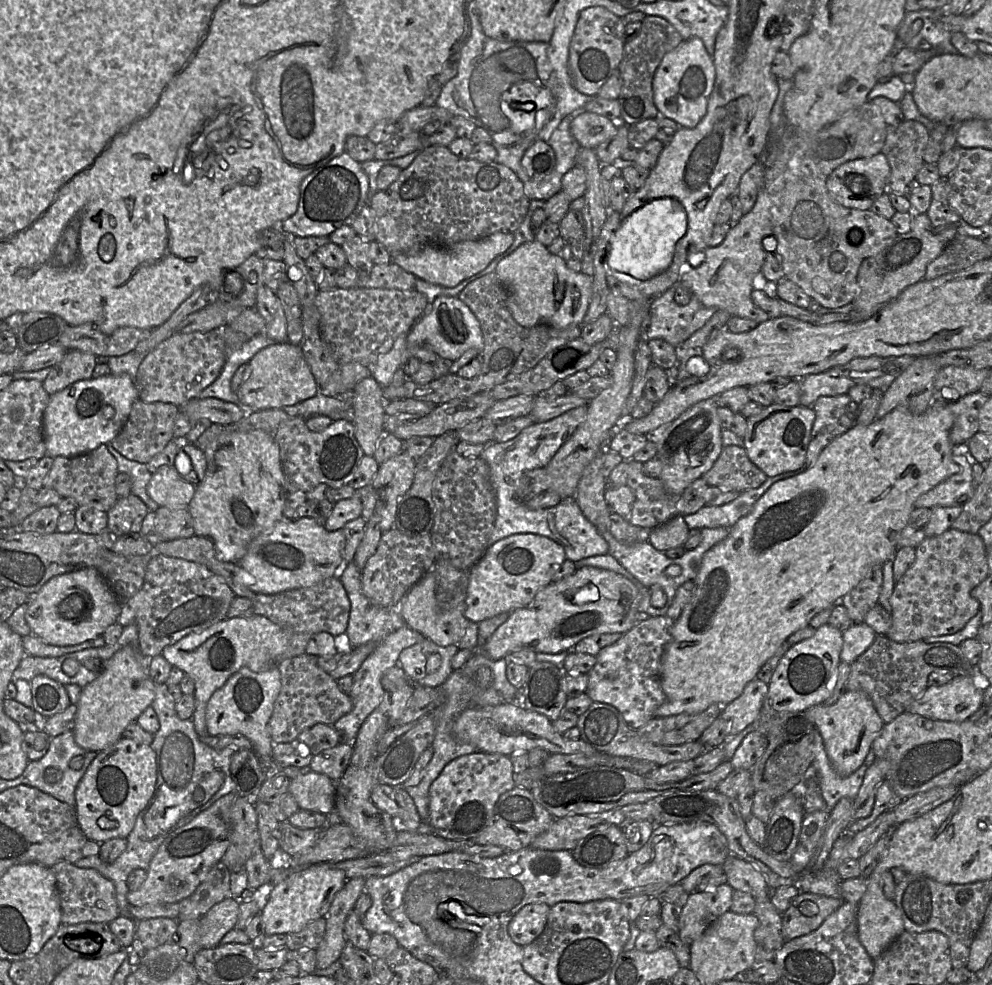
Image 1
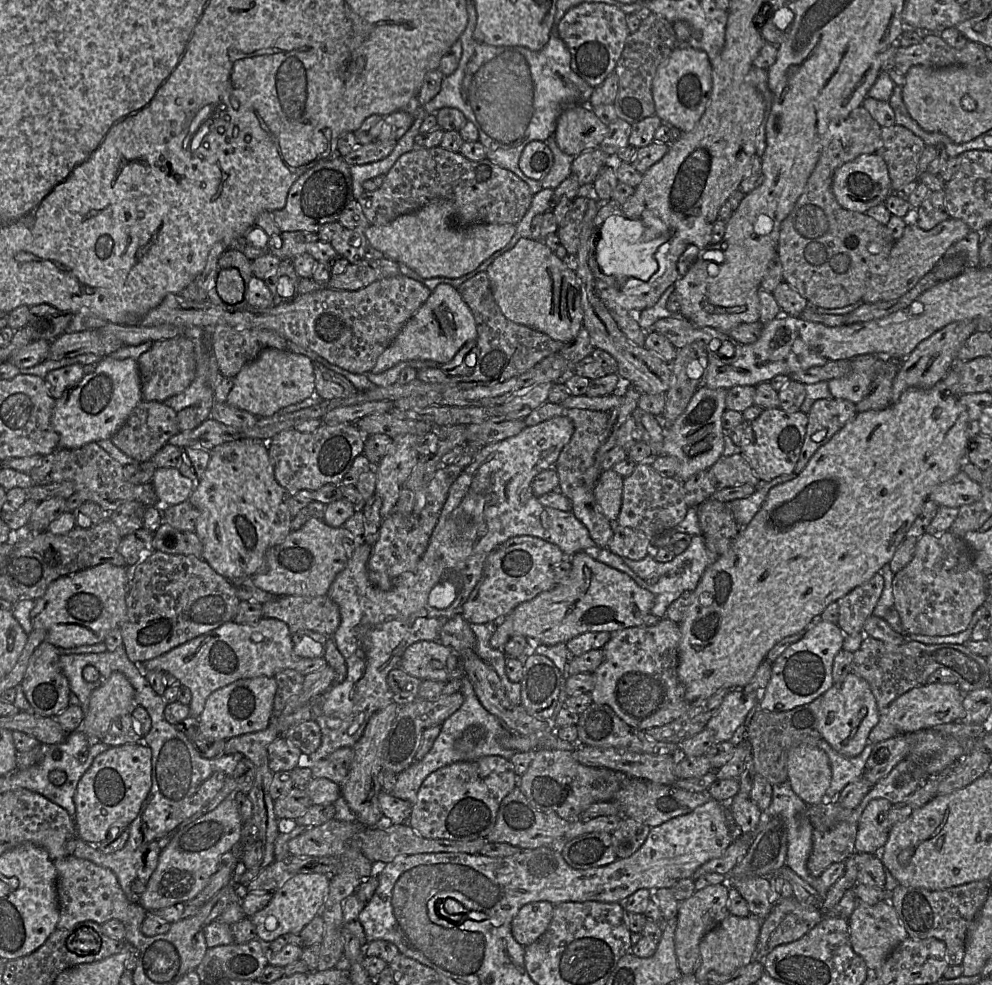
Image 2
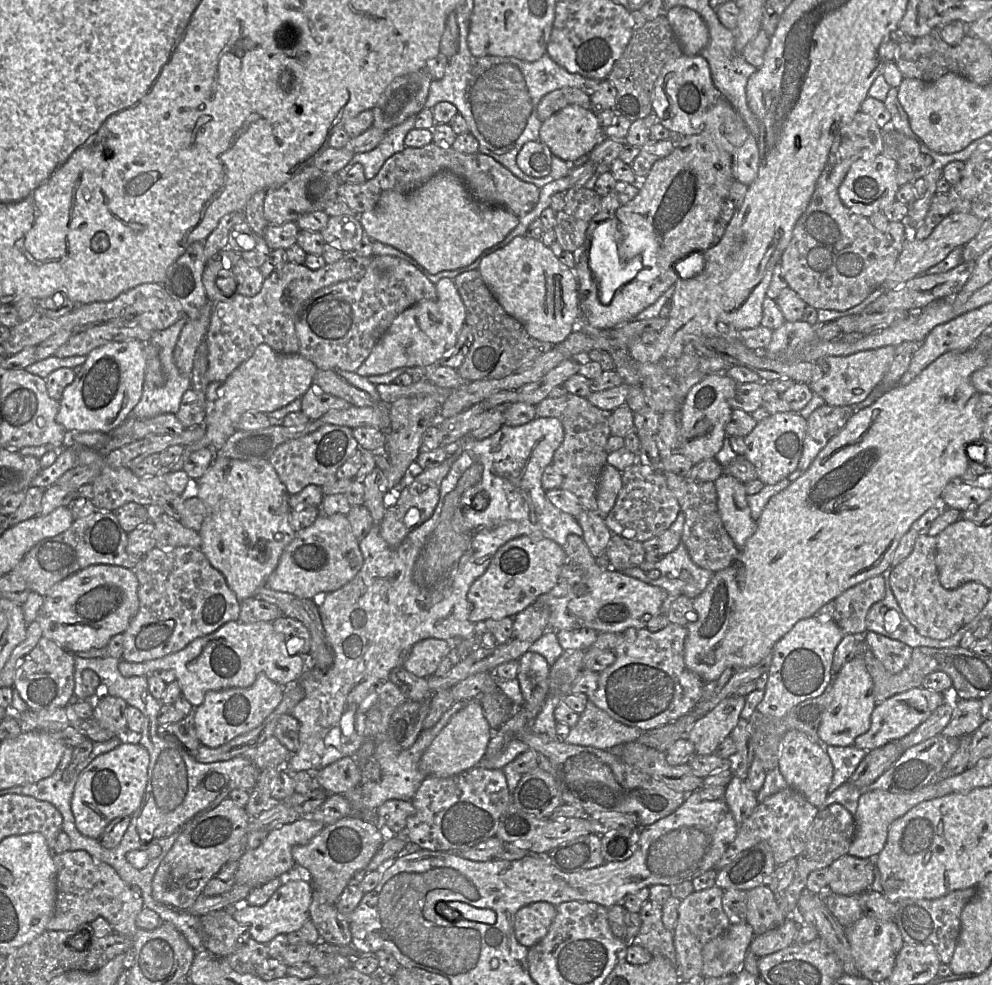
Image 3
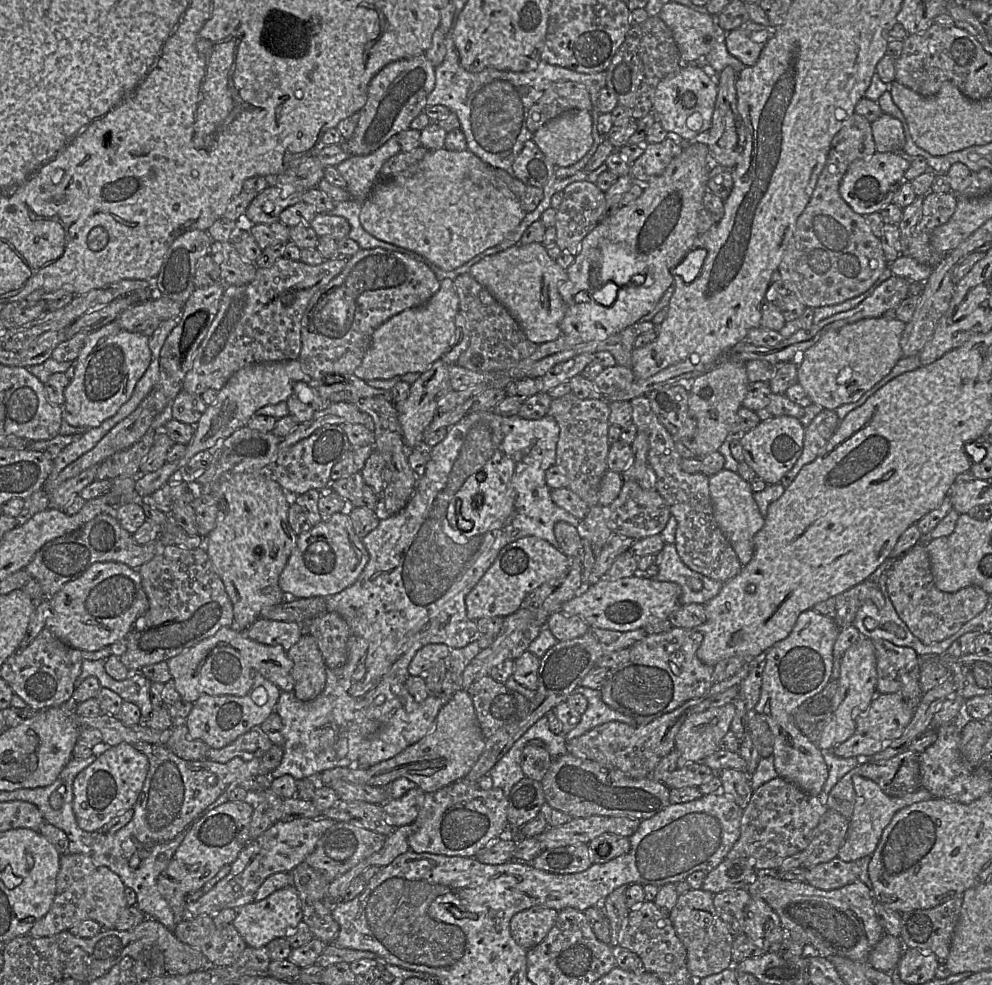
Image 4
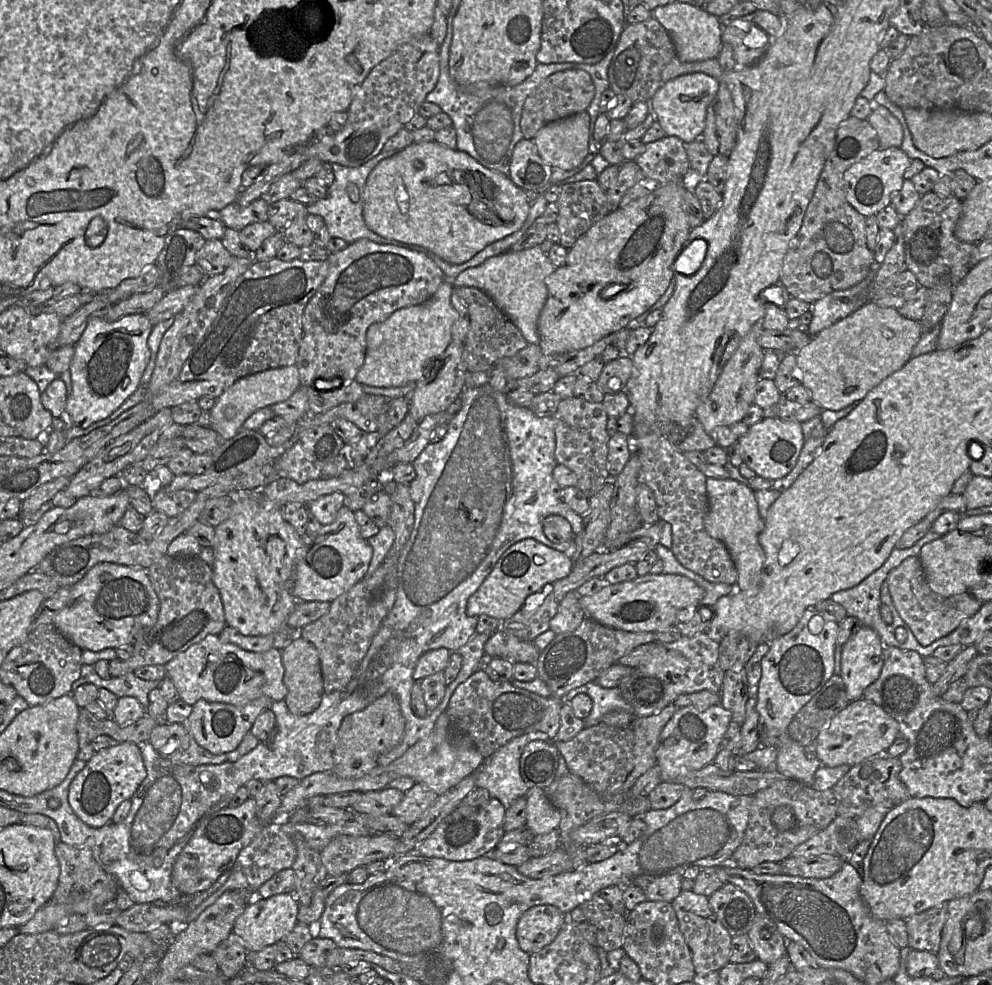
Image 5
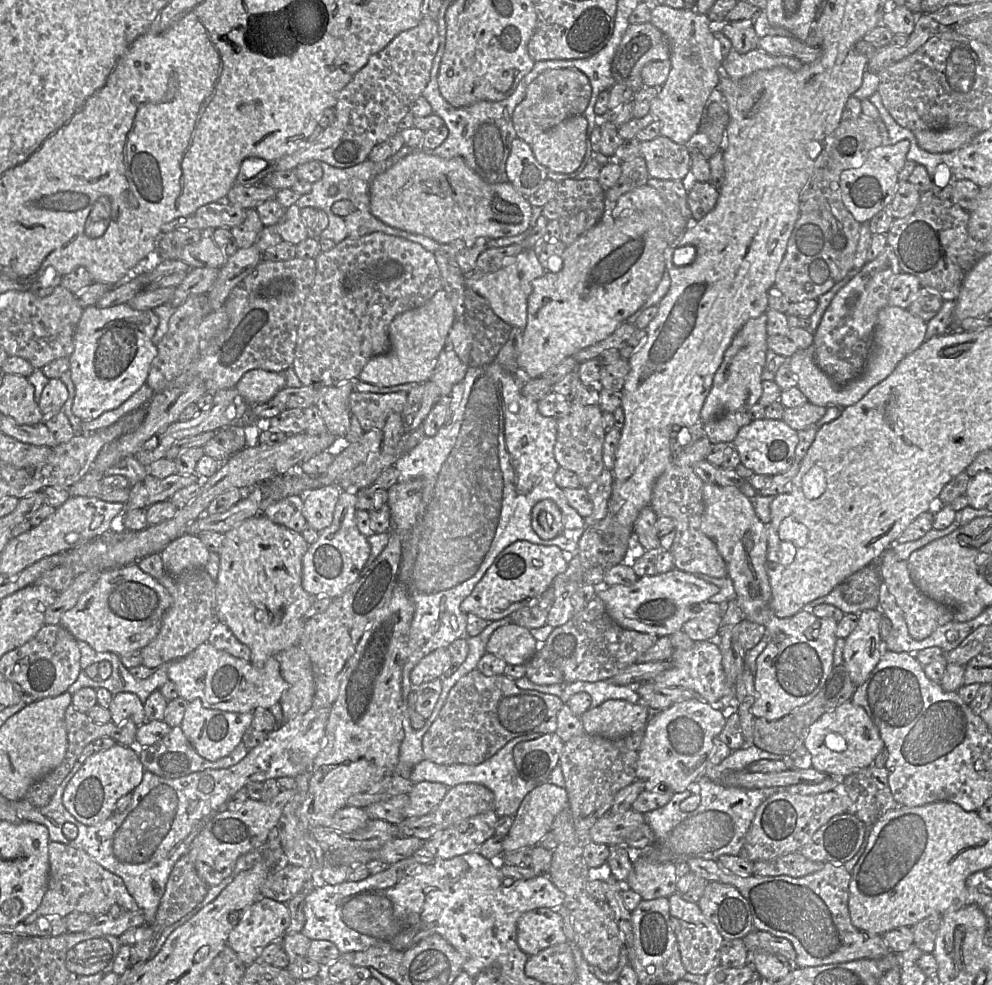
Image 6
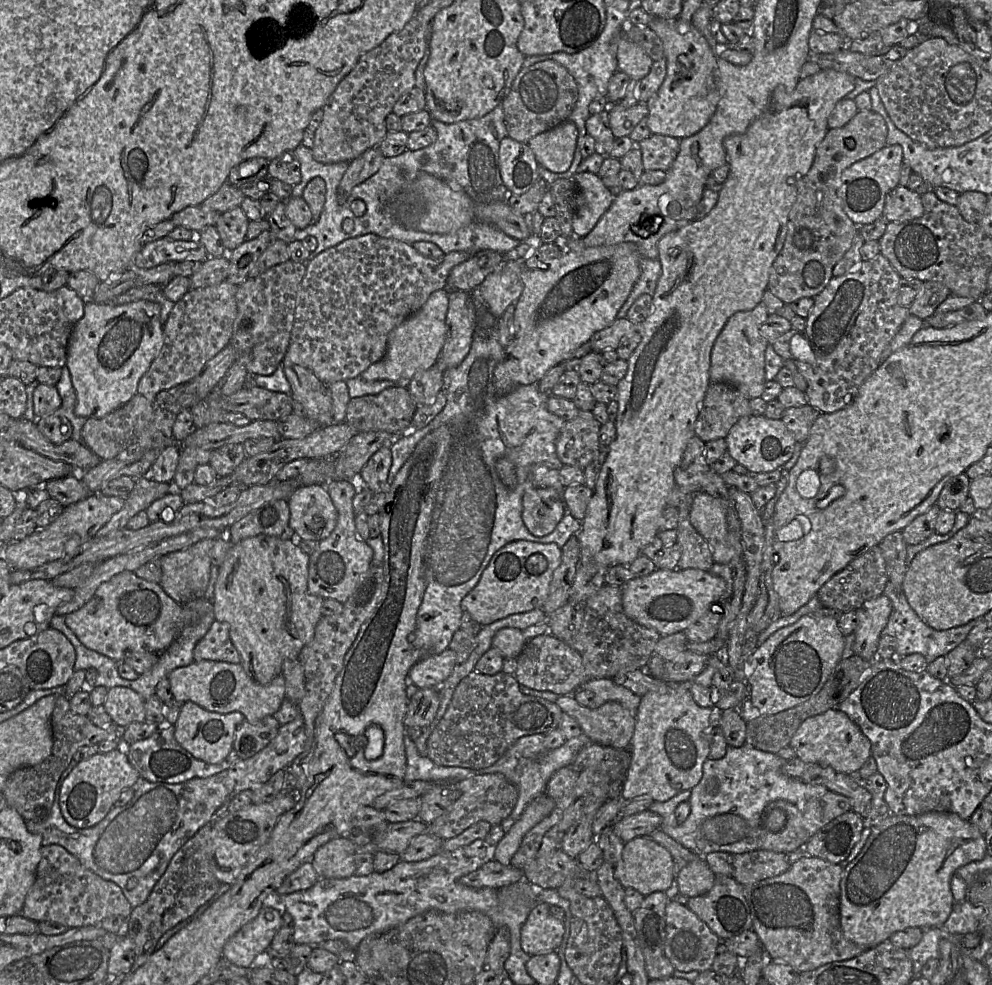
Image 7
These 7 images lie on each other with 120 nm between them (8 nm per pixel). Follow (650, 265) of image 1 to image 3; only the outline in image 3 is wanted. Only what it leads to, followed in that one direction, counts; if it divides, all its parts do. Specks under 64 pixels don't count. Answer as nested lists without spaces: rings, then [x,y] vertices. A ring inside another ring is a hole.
[[[610,218],[603,221],[594,230],[590,242],[586,245],[589,268],[598,284],[598,298],[600,303],[604,305],[612,301],[620,288],[633,282],[637,273],[643,268],[641,256],[635,256],[627,261],[620,258],[618,253],[619,242],[619,222],[616,218]]]

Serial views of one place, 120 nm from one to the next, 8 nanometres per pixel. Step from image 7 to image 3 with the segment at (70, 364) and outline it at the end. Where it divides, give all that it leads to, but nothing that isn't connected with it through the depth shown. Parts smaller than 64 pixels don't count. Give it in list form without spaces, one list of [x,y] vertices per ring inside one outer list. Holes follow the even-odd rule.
[[[139,340],[111,342],[93,349],[81,366],[74,369],[76,375],[71,384],[64,388],[56,421],[67,431],[109,433],[130,415],[142,396],[145,379],[145,343]]]

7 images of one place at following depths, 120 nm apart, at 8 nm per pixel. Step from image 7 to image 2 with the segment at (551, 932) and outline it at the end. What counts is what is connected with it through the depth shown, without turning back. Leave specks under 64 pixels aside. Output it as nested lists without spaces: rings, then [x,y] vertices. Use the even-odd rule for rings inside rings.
[[[547,901],[531,902],[520,908],[511,923],[513,938],[524,948],[534,943],[549,927],[554,905]]]

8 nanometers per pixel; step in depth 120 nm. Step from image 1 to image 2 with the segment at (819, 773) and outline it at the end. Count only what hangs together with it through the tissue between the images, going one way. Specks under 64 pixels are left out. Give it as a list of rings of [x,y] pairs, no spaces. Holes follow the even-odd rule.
[[[821,739],[818,742],[817,747],[828,755],[832,770],[830,786],[825,794],[826,800],[837,802],[843,788],[863,776],[866,761],[872,752],[873,746],[868,742],[859,755],[846,757],[834,750],[825,740]]]

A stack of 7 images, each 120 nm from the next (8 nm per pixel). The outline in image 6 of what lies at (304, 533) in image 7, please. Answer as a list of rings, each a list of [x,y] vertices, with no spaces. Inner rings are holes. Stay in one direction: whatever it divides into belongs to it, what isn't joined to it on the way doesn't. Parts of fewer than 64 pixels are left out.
[[[336,485],[311,490],[303,496],[302,513],[307,525],[317,532],[329,527],[341,490]]]

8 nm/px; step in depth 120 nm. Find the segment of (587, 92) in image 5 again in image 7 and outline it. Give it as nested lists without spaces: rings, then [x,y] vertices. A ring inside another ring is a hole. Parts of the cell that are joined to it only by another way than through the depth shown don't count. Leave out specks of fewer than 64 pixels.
[[[545,60],[529,67],[522,67],[501,102],[508,137],[528,143],[534,136],[566,121],[577,100],[577,83],[564,66],[553,60]]]

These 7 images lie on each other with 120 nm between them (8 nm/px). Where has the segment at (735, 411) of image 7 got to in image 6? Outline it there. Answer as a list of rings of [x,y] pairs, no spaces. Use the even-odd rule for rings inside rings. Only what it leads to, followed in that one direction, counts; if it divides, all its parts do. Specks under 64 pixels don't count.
[[[747,411],[725,412],[703,424],[710,442],[726,442],[732,445],[739,429],[752,421]]]

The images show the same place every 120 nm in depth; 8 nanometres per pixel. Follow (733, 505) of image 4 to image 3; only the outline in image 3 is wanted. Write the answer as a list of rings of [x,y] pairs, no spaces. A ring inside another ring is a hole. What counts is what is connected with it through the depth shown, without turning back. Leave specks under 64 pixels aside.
[[[724,473],[714,481],[714,485],[717,508],[724,528],[735,546],[741,549],[756,530],[756,521],[751,517],[745,486],[735,477]]]

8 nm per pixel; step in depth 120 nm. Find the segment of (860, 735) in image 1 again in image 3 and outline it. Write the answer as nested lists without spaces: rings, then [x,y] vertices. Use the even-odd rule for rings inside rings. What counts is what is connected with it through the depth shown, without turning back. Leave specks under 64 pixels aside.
[[[856,656],[846,662],[834,676],[832,684],[832,701],[818,728],[819,742],[830,746],[852,746],[856,737],[869,730],[871,714],[876,706],[873,680],[864,659]]]

